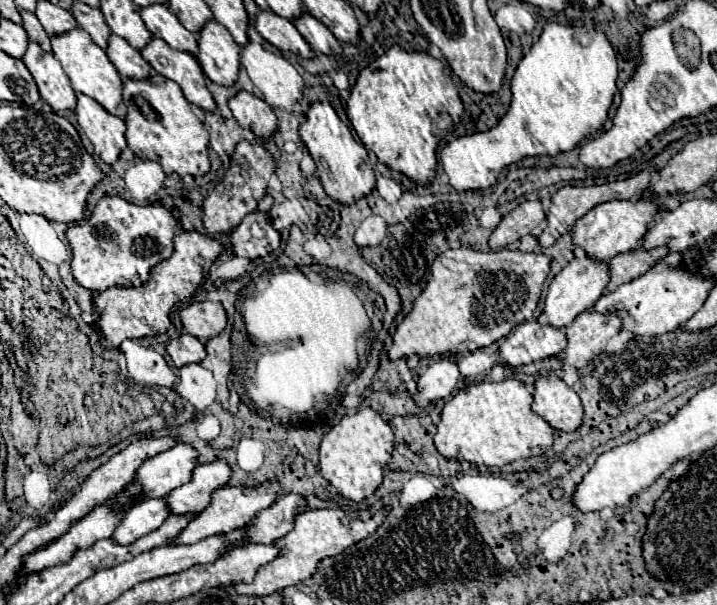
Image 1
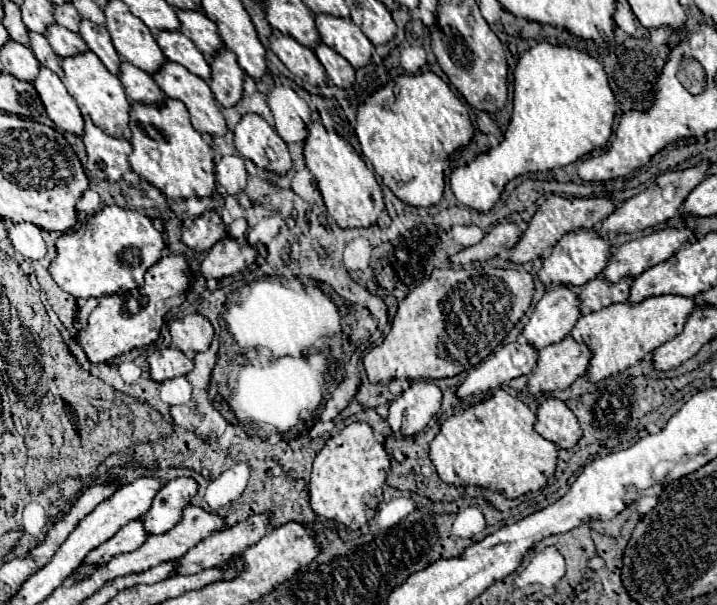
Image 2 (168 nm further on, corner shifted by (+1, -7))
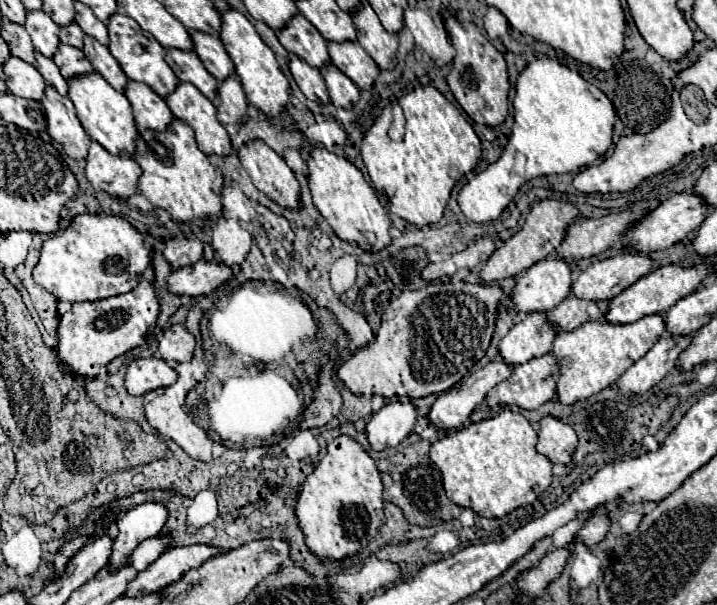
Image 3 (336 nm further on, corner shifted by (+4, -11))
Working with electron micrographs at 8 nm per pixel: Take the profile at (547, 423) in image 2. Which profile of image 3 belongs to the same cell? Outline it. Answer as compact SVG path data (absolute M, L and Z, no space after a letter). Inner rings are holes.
M545 416L539 422L539 442L537 450L545 454L551 462L569 464L577 446L575 430L559 418Z

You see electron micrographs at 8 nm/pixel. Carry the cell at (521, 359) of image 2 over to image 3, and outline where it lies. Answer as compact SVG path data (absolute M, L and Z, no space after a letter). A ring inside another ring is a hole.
M501 358L489 362L481 370L473 372L467 378L467 382L463 380L455 384L435 400L429 412L431 424L439 430L461 428L463 422L475 410L475 406L479 406L481 400L487 396L487 392L495 388L499 382L507 380L509 376L511 376L511 366L507 362L503 362Z

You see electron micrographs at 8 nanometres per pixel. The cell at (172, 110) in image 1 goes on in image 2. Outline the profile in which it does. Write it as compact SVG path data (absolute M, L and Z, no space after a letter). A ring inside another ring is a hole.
M166 98L160 106L134 102L130 112L130 128L130 142L134 148L130 154L130 166L140 178L172 200L186 200L192 196L208 198L214 194L214 150L192 128L186 106L180 100Z

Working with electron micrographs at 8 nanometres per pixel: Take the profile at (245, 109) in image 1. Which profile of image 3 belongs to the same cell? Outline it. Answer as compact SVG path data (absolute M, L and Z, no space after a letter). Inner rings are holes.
M251 140L237 150L237 156L261 192L281 206L299 206L299 182L281 154L263 140Z

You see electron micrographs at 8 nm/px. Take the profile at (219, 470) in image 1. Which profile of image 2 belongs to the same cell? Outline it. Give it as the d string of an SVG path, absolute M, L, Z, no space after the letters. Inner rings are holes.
M176 478L164 484L154 496L150 510L142 516L142 524L148 534L164 534L168 532L182 516L184 506L190 504L196 494L198 484L192 478Z

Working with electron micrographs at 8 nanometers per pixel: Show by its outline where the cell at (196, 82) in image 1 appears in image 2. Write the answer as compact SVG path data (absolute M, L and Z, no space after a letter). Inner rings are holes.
M166 62L162 70L154 74L154 80L168 98L184 102L184 106L190 112L192 126L200 134L212 134L212 136L226 134L226 122L220 112L220 106L202 78L194 76L180 64Z

